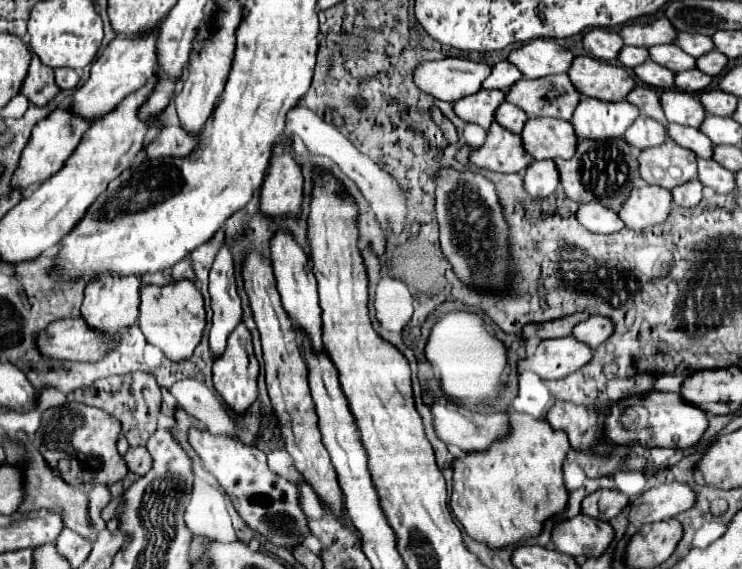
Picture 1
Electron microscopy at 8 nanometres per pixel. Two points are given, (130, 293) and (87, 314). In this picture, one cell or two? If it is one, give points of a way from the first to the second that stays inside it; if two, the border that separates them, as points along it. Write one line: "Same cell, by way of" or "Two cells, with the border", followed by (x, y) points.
Same cell, by way of (125, 303)

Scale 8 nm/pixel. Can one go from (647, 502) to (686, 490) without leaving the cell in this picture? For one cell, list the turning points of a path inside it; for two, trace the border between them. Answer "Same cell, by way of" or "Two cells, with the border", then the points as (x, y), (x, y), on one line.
Same cell, by way of (666, 492)

